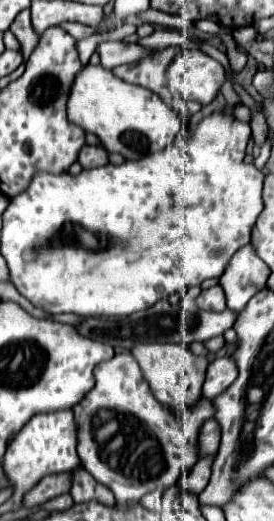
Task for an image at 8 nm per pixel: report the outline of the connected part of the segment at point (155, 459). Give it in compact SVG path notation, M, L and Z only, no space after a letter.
M118 353L108 361L102 361L94 369L96 385L88 391L86 401L82 399L74 407L74 421L78 433L78 455L82 469L86 469L96 481L104 483L116 497L116 503L124 505L128 501L138 501L148 491L164 491L178 483L182 473L188 473L196 463L198 451L198 431L202 423L214 417L214 409L208 399L202 399L194 411L186 411L184 421L174 417L172 411L158 405L148 383L142 377L142 371L132 357L132 353Z

